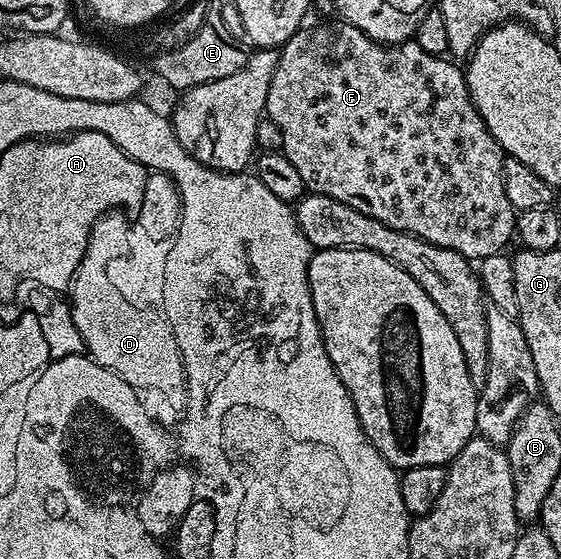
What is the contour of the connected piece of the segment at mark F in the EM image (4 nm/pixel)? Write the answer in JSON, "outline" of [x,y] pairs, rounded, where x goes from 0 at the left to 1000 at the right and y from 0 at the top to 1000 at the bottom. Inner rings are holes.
{"outline":[[[610,36],[595,38],[583,39],[578,47],[549,45],[535,50],[497,89],[494,122],[480,150],[474,209],[483,211],[494,229],[501,229],[501,272],[515,286],[515,293],[529,301],[542,335],[558,347],[594,351],[594,358],[608,358],[608,365],[622,365],[622,372],[636,372],[636,379],[651,379],[651,386],[665,386],[665,394],[679,394],[679,401],[693,408],[729,415],[765,436],[800,444],[834,465],[859,465],[902,449],[904,431],[918,419],[922,377],[907,365],[907,351],[900,351],[900,277],[840,179],[831,131],[820,120],[816,125],[809,109],[795,111],[795,102],[758,93],[758,86],[750,86],[738,72],[713,75],[709,82],[684,82],[683,77],[651,64],[643,50],[629,50],[629,43]]]}

